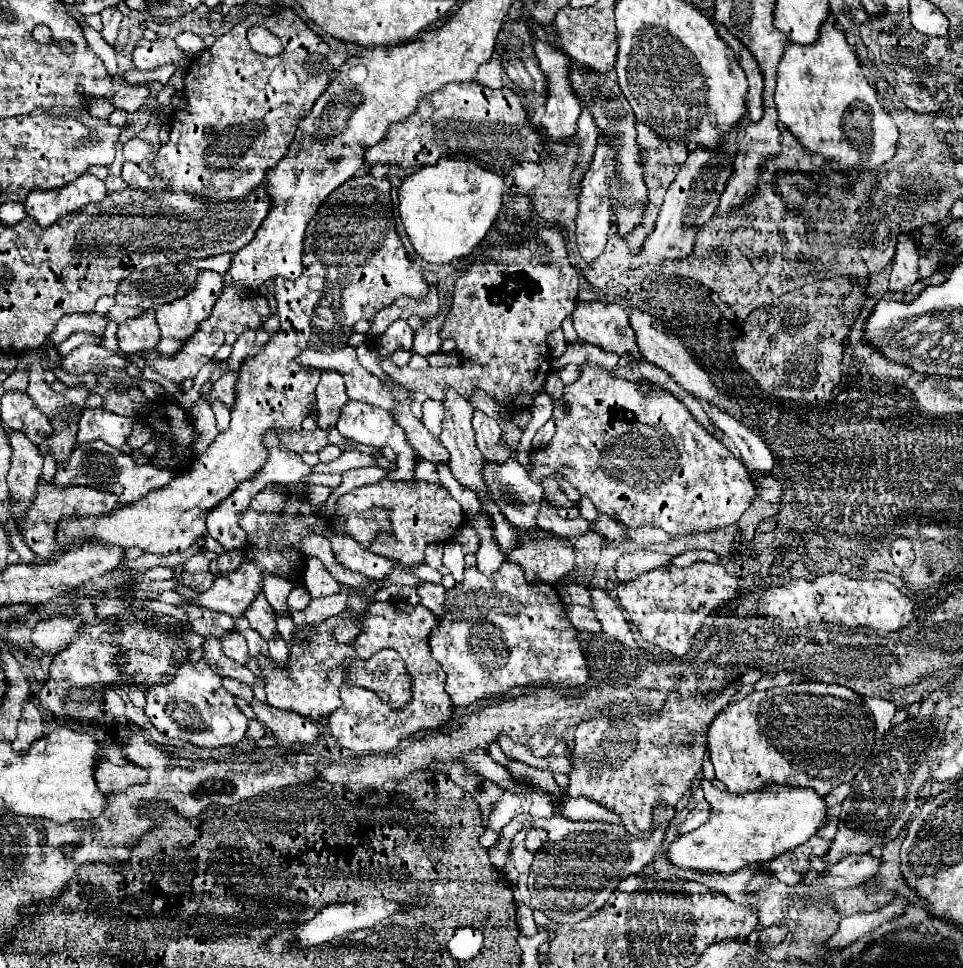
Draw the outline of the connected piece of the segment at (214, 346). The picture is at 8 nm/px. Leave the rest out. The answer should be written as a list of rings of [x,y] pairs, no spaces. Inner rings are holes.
[[[201,328],[181,346],[181,352],[173,356],[161,356],[157,350],[141,352],[145,366],[159,372],[161,376],[181,384],[187,378],[195,378],[197,372],[213,358],[213,354],[223,346],[223,332],[203,332]]]

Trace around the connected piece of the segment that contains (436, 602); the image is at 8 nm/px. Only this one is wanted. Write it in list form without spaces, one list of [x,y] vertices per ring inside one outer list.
[[[421,582],[417,588],[417,596],[423,606],[427,606],[435,616],[443,616],[443,598],[445,598],[445,588],[443,584],[433,584],[433,582]]]

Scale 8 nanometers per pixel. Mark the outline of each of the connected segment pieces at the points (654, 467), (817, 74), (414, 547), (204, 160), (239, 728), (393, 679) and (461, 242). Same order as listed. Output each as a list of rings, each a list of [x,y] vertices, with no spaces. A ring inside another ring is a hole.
[[[585,362],[579,378],[571,386],[565,386],[561,400],[555,400],[553,420],[557,426],[555,436],[545,448],[531,454],[531,480],[539,482],[543,476],[561,472],[581,494],[591,498],[599,512],[607,516],[617,514],[631,528],[647,524],[659,526],[669,534],[727,528],[739,520],[755,496],[755,486],[745,464],[709,434],[665,388],[653,388],[645,396],[639,390],[639,382],[613,376],[607,368]],[[563,402],[569,404],[567,414],[563,412]]]
[[[831,20],[821,26],[819,38],[811,46],[787,44],[783,58],[777,68],[777,88],[775,104],[779,110],[779,120],[797,136],[797,140],[811,152],[823,154],[827,160],[837,160],[839,168],[851,170],[877,170],[883,162],[891,160],[897,144],[897,126],[889,120],[889,114],[877,100],[875,88],[863,76],[861,64],[851,50],[845,32]]]
[[[388,478],[375,484],[365,484],[339,496],[335,502],[337,508],[337,520],[345,520],[349,512],[367,512],[369,508],[389,508],[389,522],[393,528],[393,536],[381,536],[381,540],[373,540],[369,544],[369,550],[375,554],[381,554],[391,560],[399,560],[403,564],[403,570],[407,566],[415,566],[423,562],[423,550],[431,542],[445,542],[453,538],[461,524],[467,520],[467,514],[463,512],[461,504],[453,500],[439,484],[429,482],[394,481]]]
[[[291,8],[279,10],[273,16],[249,14],[241,18],[231,32],[223,34],[211,48],[193,58],[184,78],[184,96],[189,110],[177,110],[171,114],[169,140],[159,146],[159,152],[151,162],[153,172],[165,180],[167,190],[185,188],[185,192],[205,196],[205,200],[245,198],[263,182],[265,172],[285,156],[299,122],[311,112],[315,100],[327,90],[331,72],[335,72],[329,62],[329,50],[329,44],[317,36]],[[249,26],[269,28],[271,34],[281,40],[283,52],[273,58],[257,54],[247,40]]]
[[[205,660],[195,664],[185,662],[175,668],[171,682],[147,690],[145,714],[151,724],[173,740],[191,742],[195,746],[235,746],[247,732],[247,718],[237,708],[233,694],[221,686],[221,678],[209,668]]]
[[[329,616],[317,626],[295,628],[293,640],[289,642],[287,664],[279,664],[267,654],[257,656],[259,668],[265,674],[267,702],[275,708],[293,710],[305,718],[319,718],[321,714],[333,712],[341,702],[339,686],[351,684],[377,692],[393,708],[403,708],[411,696],[411,678],[405,670],[403,658],[395,650],[381,650],[381,654],[375,654],[371,660],[359,658],[353,644],[337,644],[333,640],[337,620],[341,620],[341,616]]]
[[[441,158],[435,166],[425,166],[409,174],[399,188],[399,202],[401,202],[399,212],[415,252],[425,262],[431,262],[431,264],[449,264],[453,260],[469,256],[495,224],[499,210],[503,206],[505,188],[507,186],[503,176],[479,166],[475,160]]]

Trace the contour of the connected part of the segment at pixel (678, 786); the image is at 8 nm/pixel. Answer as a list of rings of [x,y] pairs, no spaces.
[[[731,680],[719,692],[693,694],[683,698],[679,692],[669,692],[663,708],[647,714],[599,714],[593,720],[583,720],[575,728],[571,748],[571,772],[567,790],[569,796],[585,796],[619,814],[629,816],[639,830],[649,830],[655,804],[663,802],[677,806],[691,782],[697,778],[705,756],[705,732],[711,720],[723,706],[733,702],[739,680]]]

